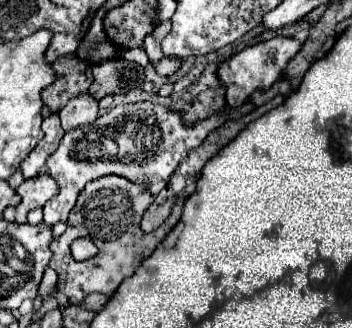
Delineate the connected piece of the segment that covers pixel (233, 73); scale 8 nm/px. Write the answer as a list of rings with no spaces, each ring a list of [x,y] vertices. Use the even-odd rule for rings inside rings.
[[[277,36],[277,38],[271,38],[267,42],[259,42],[255,46],[249,46],[245,50],[241,50],[239,54],[235,54],[233,58],[229,58],[227,62],[223,62],[219,66],[219,80],[227,88],[227,104],[231,108],[239,108],[255,90],[269,90],[277,80],[281,80],[281,76],[287,68],[287,62],[299,50],[301,50],[299,40]]]

